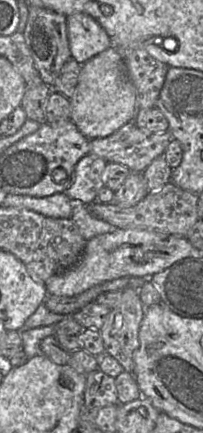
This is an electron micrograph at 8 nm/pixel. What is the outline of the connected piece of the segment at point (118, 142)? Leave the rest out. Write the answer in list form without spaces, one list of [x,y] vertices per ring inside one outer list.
[[[128,122],[107,137],[89,140],[89,153],[142,173],[155,158],[164,155],[172,139],[168,130],[149,132]]]

